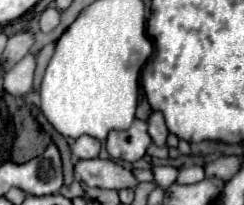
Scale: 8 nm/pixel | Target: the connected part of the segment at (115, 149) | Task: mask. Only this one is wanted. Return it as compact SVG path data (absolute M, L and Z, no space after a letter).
M134 119L134 123L124 131L110 131L106 149L112 155L112 159L136 163L146 155L146 149L150 147L152 139L148 135L148 125L140 119Z

